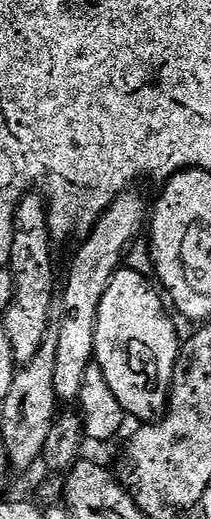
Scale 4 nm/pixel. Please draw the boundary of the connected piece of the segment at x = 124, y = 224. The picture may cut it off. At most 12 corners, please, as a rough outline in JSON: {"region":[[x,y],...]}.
{"region":[[149,203],[107,206],[71,259],[57,323],[56,400],[74,404],[95,358],[99,302]]}

